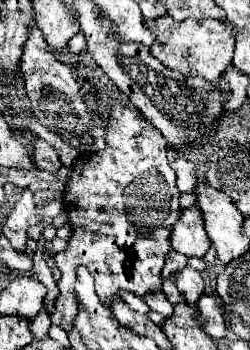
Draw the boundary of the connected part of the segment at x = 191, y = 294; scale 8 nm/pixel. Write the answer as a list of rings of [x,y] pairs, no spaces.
[[[186,266],[186,268],[178,270],[178,272],[174,272],[174,276],[176,276],[178,292],[186,298],[186,302],[190,306],[194,306],[196,300],[204,294],[204,280],[202,280],[200,272],[196,272],[194,268]]]

